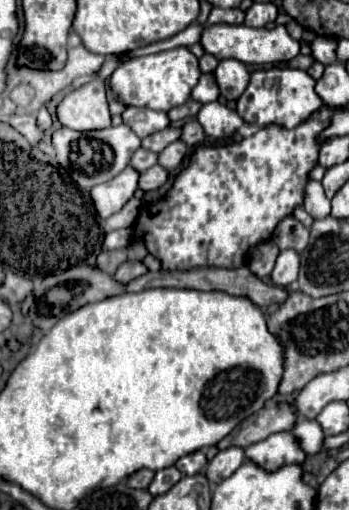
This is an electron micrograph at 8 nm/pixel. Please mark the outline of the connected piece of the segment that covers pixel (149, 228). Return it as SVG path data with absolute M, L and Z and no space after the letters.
M315 113L307 123L301 123L295 129L269 125L241 143L197 147L191 155L191 163L175 177L167 199L141 209L135 223L137 239L147 245L151 255L161 259L163 269L189 269L193 265L227 269L241 267L245 263L247 249L267 241L281 217L291 215L293 209L303 203L303 189L309 181L309 171L317 163L317 135L327 127L327 123L329 121L321 121L319 113Z

